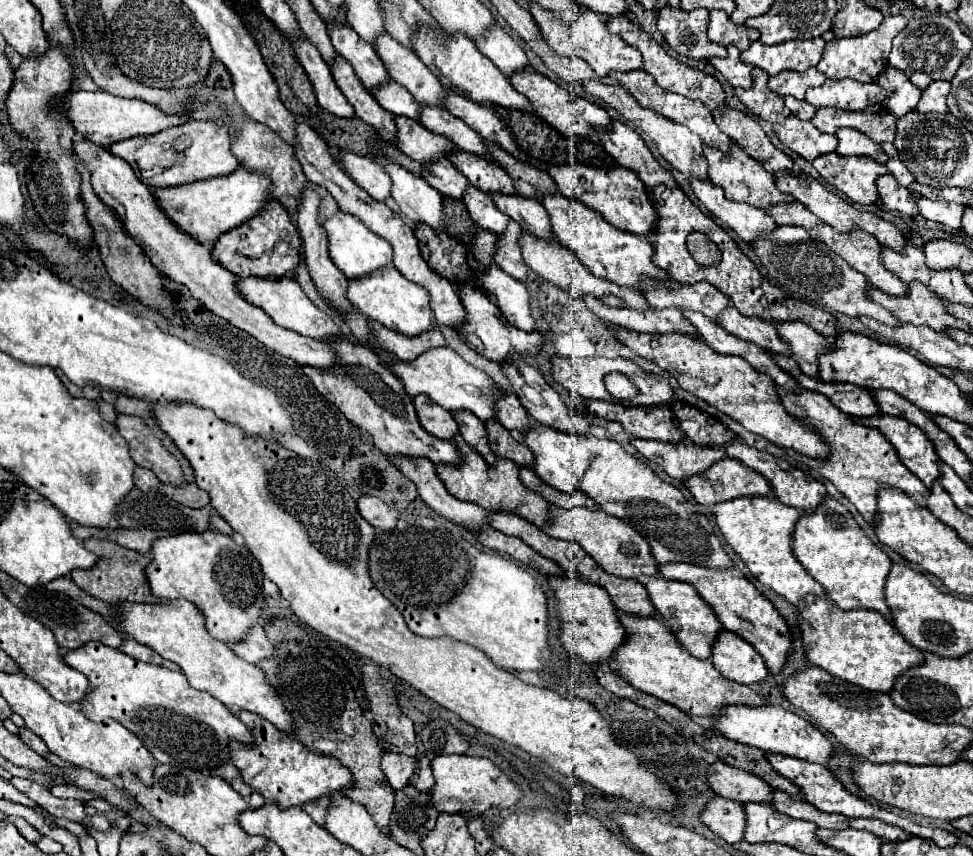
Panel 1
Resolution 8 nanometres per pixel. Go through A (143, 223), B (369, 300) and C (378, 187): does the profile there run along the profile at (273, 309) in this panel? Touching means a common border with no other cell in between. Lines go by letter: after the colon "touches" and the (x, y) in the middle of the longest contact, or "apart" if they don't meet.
A: touches (272, 318)
B: apart
C: apart

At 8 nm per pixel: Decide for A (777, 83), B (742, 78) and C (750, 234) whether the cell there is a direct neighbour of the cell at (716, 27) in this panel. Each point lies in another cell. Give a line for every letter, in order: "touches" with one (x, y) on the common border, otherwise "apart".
A: apart
B: touches (735, 46)
C: apart

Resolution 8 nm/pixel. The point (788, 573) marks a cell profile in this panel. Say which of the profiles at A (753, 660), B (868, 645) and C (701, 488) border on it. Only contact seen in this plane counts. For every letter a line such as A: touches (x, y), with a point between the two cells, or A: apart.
A: apart
B: touches (816, 596)
C: touches (739, 497)

